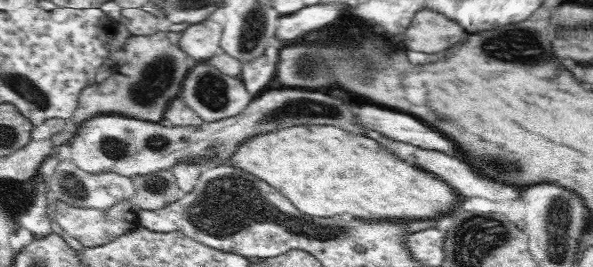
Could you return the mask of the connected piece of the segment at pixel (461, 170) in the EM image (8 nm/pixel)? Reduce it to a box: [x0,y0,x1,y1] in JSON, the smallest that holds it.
[413,147,520,202]

